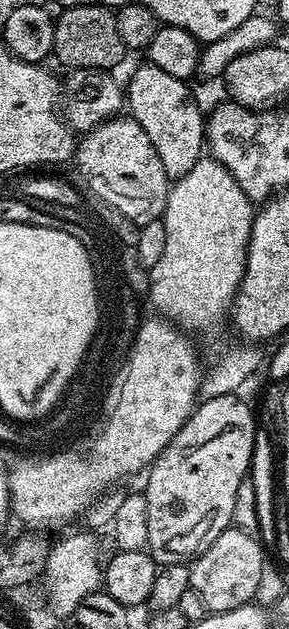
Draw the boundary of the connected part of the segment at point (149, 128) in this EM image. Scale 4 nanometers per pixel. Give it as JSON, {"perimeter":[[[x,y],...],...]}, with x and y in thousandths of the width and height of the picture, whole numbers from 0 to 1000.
{"perimeter":[[[491,99],[460,114],[439,134],[439,178],[495,208],[522,219],[522,232],[536,232],[536,245],[550,245],[550,258],[564,258],[564,270],[588,283],[616,283],[647,277],[685,253],[702,248],[713,234],[713,186],[696,184],[696,172],[668,154],[657,135],[644,129],[599,122],[550,111],[550,105]]]}

